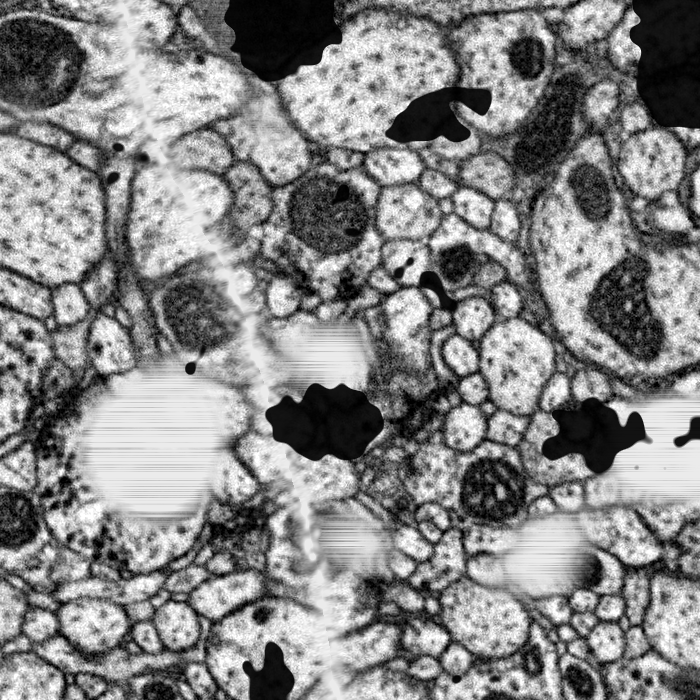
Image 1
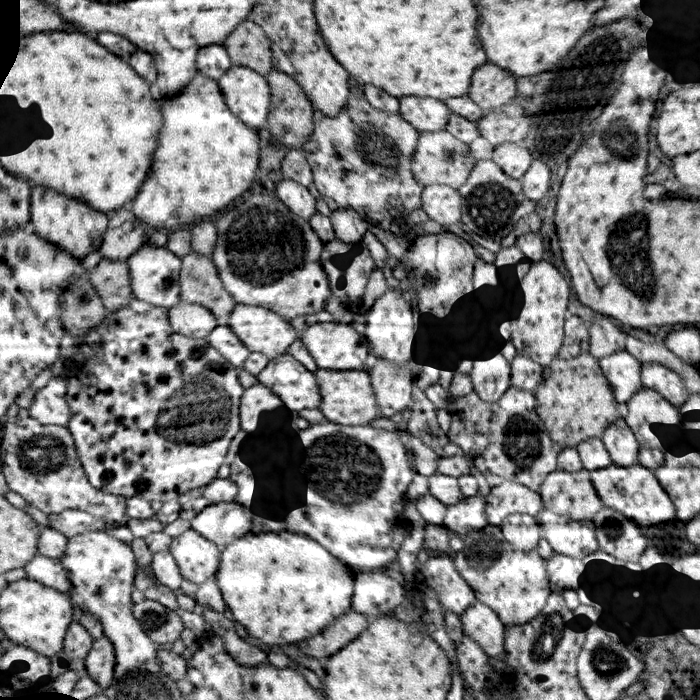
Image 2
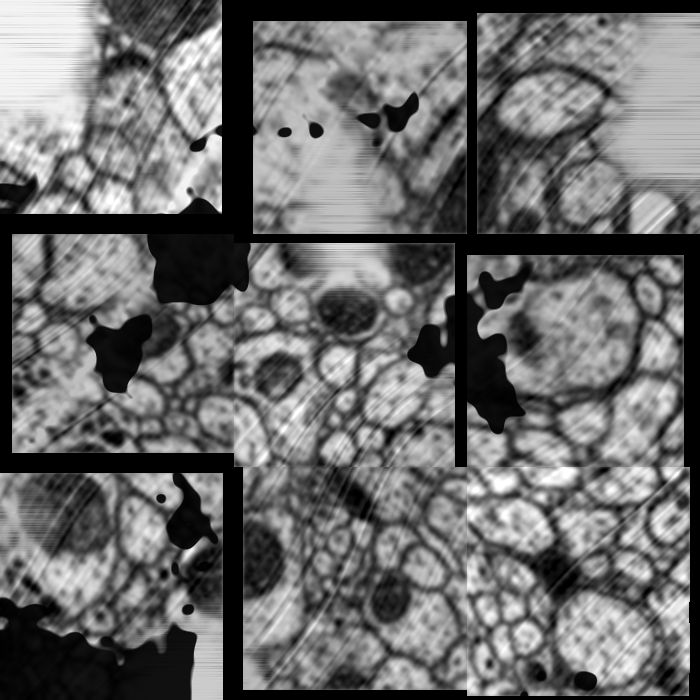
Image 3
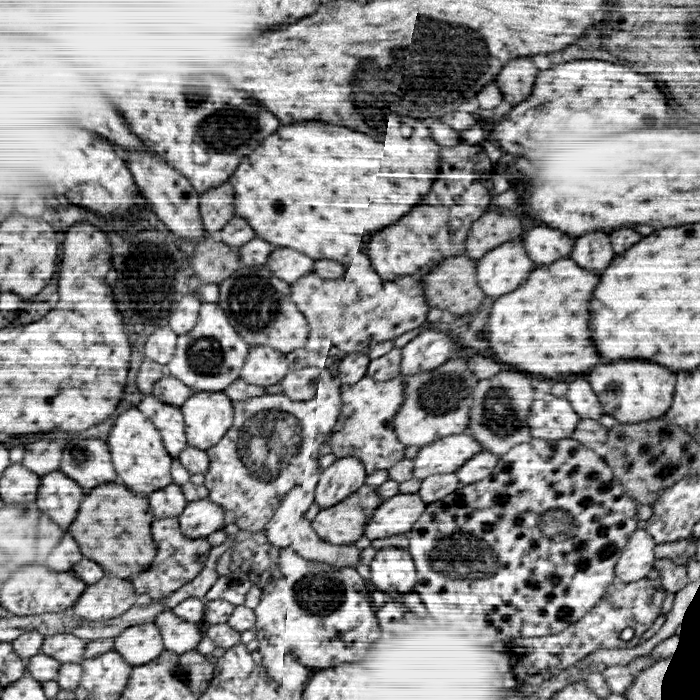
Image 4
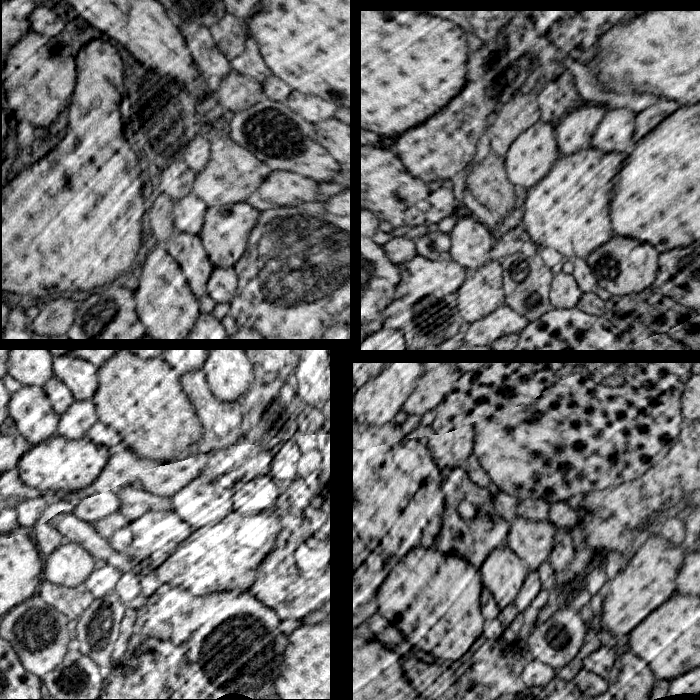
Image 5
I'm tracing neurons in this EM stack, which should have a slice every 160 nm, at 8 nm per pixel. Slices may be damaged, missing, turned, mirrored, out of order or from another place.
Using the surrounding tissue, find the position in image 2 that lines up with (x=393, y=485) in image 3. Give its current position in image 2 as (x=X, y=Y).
(x=512, y=454)

